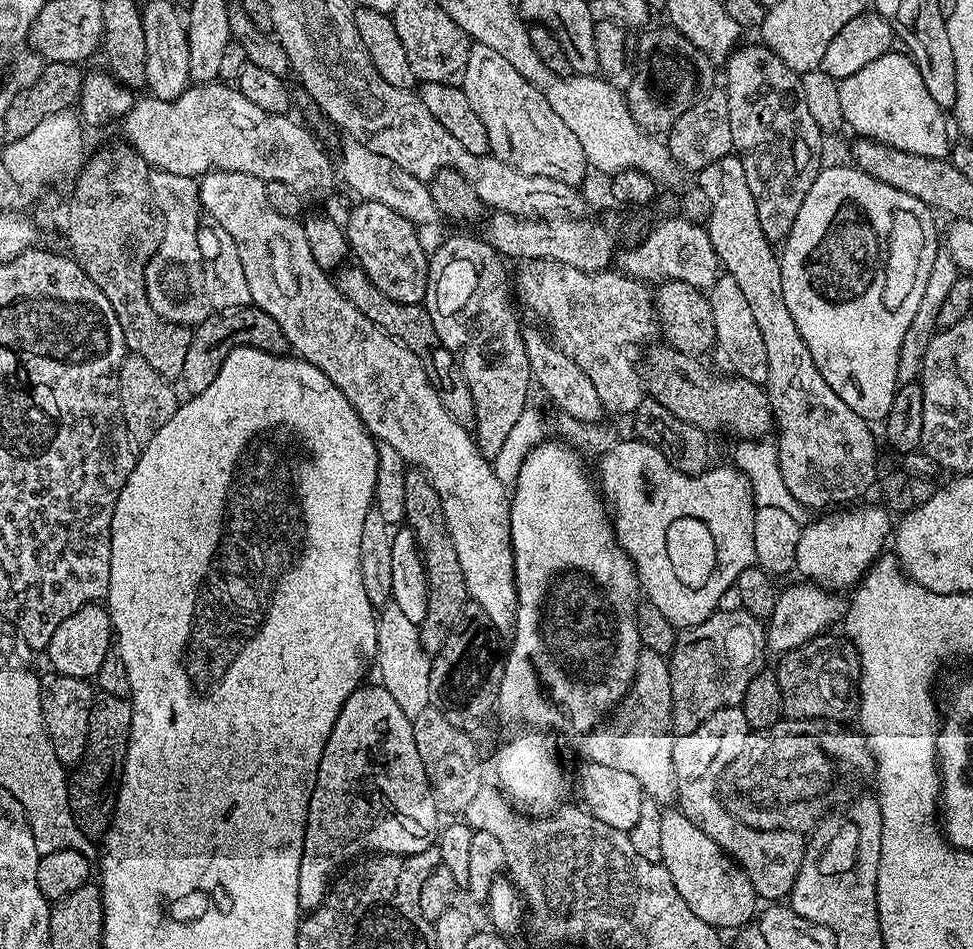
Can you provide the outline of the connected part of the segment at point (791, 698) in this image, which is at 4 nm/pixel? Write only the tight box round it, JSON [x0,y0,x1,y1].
[774,635,860,722]

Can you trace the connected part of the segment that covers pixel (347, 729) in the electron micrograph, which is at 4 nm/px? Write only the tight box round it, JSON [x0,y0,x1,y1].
[298,682,442,913]

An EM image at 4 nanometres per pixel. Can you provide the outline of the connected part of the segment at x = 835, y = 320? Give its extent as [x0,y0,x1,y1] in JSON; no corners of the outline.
[779,166,938,422]

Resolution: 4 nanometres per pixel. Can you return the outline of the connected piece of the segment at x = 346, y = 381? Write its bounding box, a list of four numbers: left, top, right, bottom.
[198,170,517,632]

